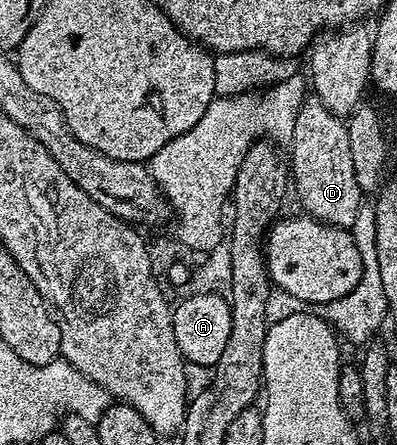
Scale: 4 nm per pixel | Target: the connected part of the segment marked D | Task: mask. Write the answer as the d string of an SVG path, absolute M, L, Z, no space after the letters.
M309 99L298 113L296 126L290 138L292 157L290 153L290 181L294 186L294 197L300 200L300 205L307 216L326 225L337 225L339 229L351 230L354 219L358 219L358 211L362 204L362 190L354 169L354 155L350 153L350 135L347 124L341 118L335 117L322 102Z

